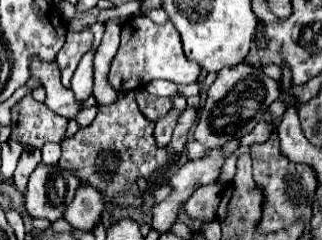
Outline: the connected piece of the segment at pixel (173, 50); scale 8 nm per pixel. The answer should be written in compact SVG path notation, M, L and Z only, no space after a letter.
M138 16L128 20L122 26L122 42L118 54L112 60L112 88L118 92L130 92L146 86L152 80L164 78L174 84L192 84L200 76L200 68L192 64L180 44L180 34L174 24L168 20L166 24L156 24L146 16Z

